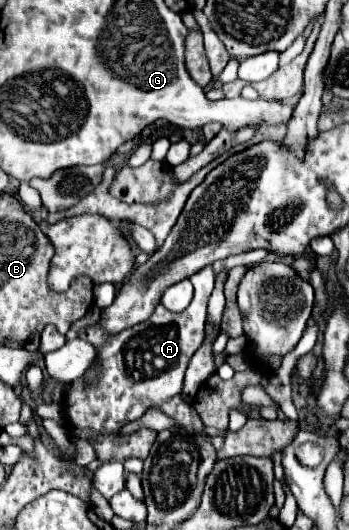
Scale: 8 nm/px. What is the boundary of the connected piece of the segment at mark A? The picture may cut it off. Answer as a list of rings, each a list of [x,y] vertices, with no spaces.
[[[205,266],[203,270],[193,274],[191,282],[194,287],[193,300],[189,308],[179,314],[167,312],[167,308],[159,304],[149,320],[133,328],[127,328],[117,336],[103,336],[99,324],[89,326],[79,334],[79,338],[85,338],[95,346],[97,360],[103,368],[103,376],[101,382],[95,386],[85,386],[85,380],[81,378],[73,380],[67,386],[63,412],[71,422],[71,436],[77,440],[77,464],[87,466],[95,460],[95,450],[87,440],[89,432],[117,432],[127,422],[141,418],[149,406],[163,404],[181,392],[187,364],[205,338],[207,298],[210,297],[215,284],[215,274],[211,266]]]

